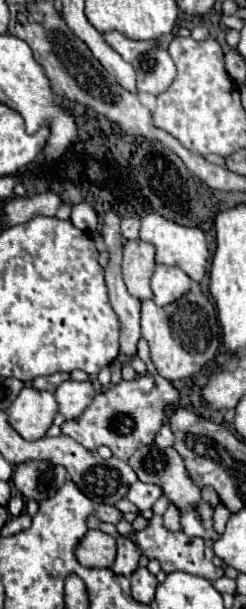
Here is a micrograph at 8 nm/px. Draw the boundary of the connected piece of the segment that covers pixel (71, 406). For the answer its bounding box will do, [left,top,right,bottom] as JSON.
[54,380,96,420]

